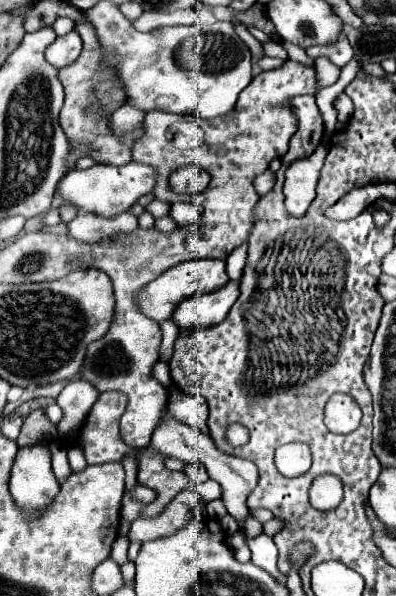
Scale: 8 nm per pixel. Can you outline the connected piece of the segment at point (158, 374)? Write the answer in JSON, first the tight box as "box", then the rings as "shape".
{"box":[153,361,171,387],"shape":[[[157,361],[155,367],[153,367],[153,377],[155,377],[161,385],[169,387],[169,385],[171,385],[171,377],[169,377],[169,367],[167,367],[167,363]]]}

